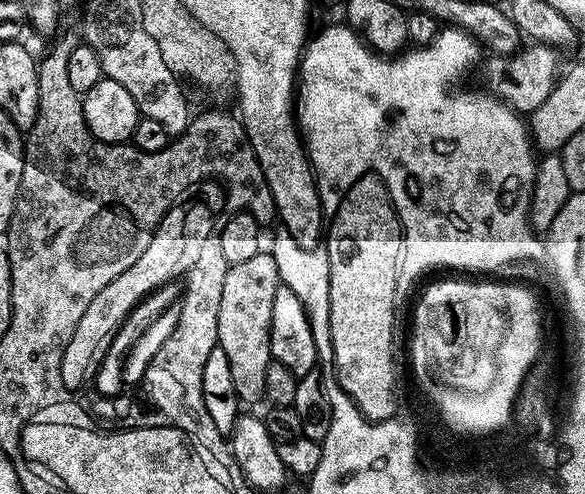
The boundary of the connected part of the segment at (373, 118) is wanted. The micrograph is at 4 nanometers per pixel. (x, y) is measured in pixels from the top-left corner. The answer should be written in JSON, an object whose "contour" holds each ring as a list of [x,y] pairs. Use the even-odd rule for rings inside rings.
{"contour":[[[348,24],[329,25],[322,33],[314,32],[308,38],[305,51],[301,55],[301,64],[297,70],[295,82],[295,124],[303,138],[303,144],[309,154],[309,163],[313,167],[313,176],[317,183],[319,199],[333,197],[337,201],[338,195],[346,193],[351,183],[359,180],[357,169],[366,173],[375,173],[385,179],[385,186],[391,197],[397,197],[397,204],[401,205],[399,213],[405,213],[403,225],[409,221],[409,230],[413,237],[424,233],[453,233],[453,241],[441,241],[441,237],[429,237],[429,245],[421,245],[421,249],[433,249],[433,257],[421,257],[425,265],[431,265],[435,270],[442,269],[474,269],[477,275],[489,275],[492,269],[501,269],[504,265],[513,265],[516,261],[533,261],[545,257],[544,240],[535,232],[529,223],[529,204],[533,194],[533,180],[537,178],[538,158],[533,157],[535,146],[529,132],[526,118],[516,113],[509,105],[504,105],[497,96],[488,92],[457,93],[457,84],[461,77],[465,77],[473,69],[477,60],[482,60],[482,46],[470,33],[456,27],[438,28],[437,34],[420,47],[409,47],[404,51],[389,56],[378,53],[376,49],[369,48],[361,39],[361,35]]]}

